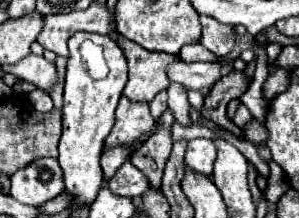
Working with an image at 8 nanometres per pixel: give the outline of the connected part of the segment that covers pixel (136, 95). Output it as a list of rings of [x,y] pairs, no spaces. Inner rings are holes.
[[[121,35],[113,37],[117,39],[117,43],[121,43],[121,49],[129,63],[129,81],[123,89],[123,95],[135,103],[139,101],[149,103],[159,91],[169,87],[165,67],[167,63],[173,63],[175,55],[153,53]]]

